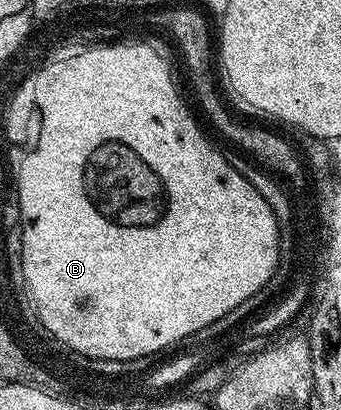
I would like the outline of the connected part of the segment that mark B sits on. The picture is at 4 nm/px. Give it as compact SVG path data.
M109 49L109 51L89 52L85 56L72 57L69 60L59 61L54 65L47 65L37 72L38 74L38 104L44 106L46 115L46 131L44 138L40 141L38 152L30 155L30 160L22 166L22 172L16 176L18 182L18 211L22 214L22 231L20 230L20 250L22 253L22 268L26 278L25 290L32 300L32 306L38 316L38 322L47 332L51 331L55 335L57 342L63 348L70 348L76 353L87 355L96 359L136 359L145 355L157 356L165 347L170 347L173 343L178 343L181 339L189 340L198 331L204 330L212 325L214 321L219 321L220 317L232 313L242 302L248 301L257 291L269 284L270 279L277 269L279 258L279 237L277 219L269 201L265 199L256 189L255 184L244 176L234 173L233 169L226 167L222 159L214 151L210 151L210 143L206 140L204 131L190 131L190 123L182 123L182 107L174 107L174 92L180 89L179 84L169 75L162 72L160 65L154 63L154 58L150 51L144 49Z

